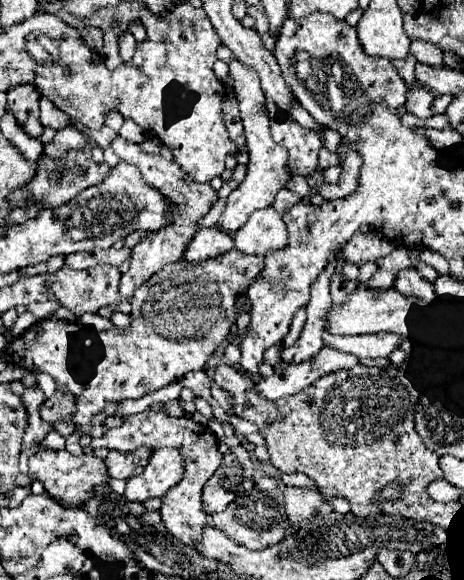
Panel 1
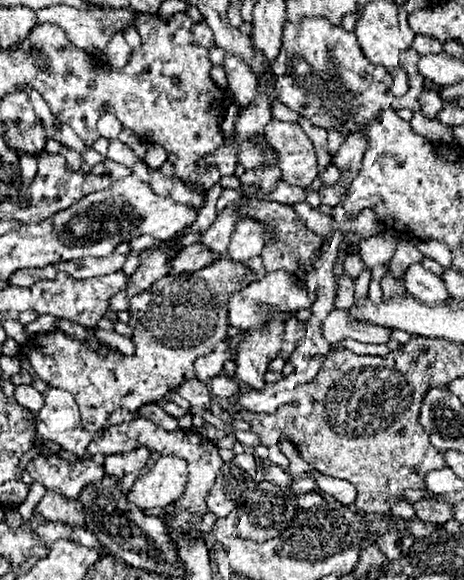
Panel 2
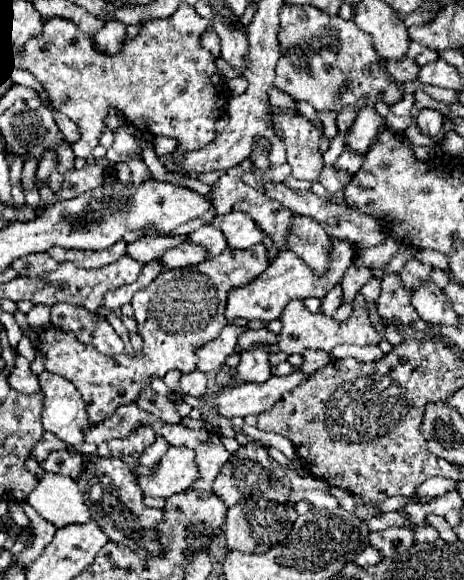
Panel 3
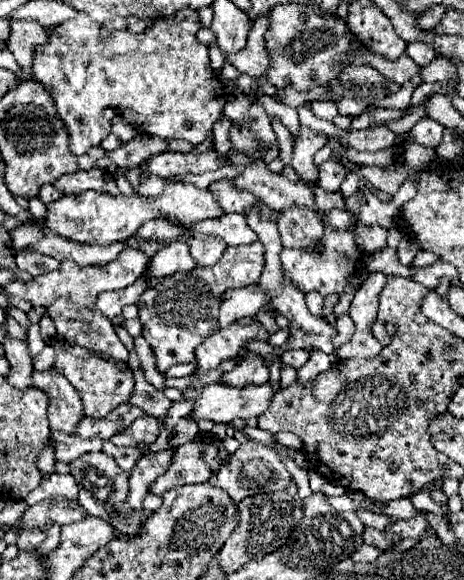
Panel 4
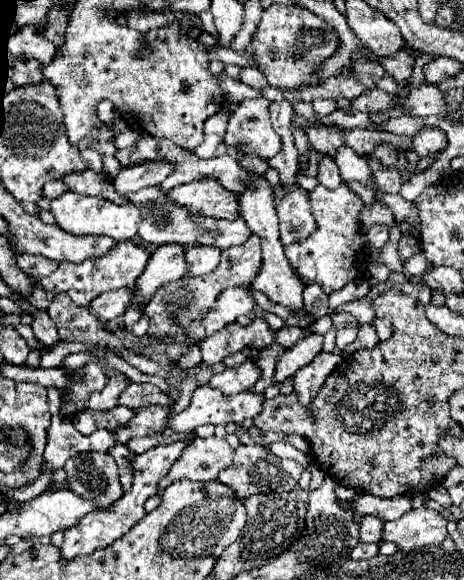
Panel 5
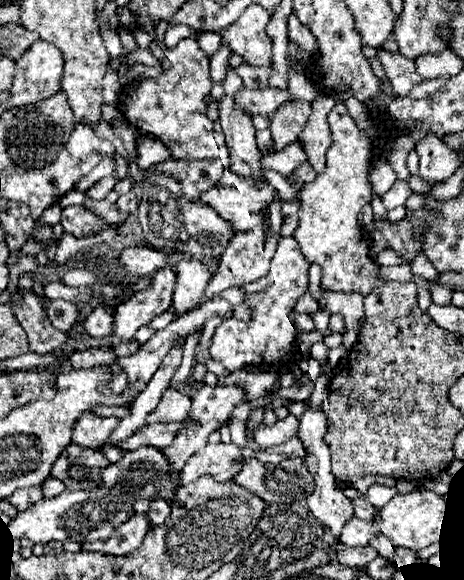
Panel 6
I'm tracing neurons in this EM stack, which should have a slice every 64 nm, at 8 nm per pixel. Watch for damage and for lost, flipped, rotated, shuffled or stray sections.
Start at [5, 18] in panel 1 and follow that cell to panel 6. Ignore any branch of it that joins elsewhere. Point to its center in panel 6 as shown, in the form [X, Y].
[39, 72]

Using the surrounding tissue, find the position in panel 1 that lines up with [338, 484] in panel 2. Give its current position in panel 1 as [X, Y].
[336, 493]

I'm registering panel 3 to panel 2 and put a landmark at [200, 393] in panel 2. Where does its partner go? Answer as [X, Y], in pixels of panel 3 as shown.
[202, 384]

